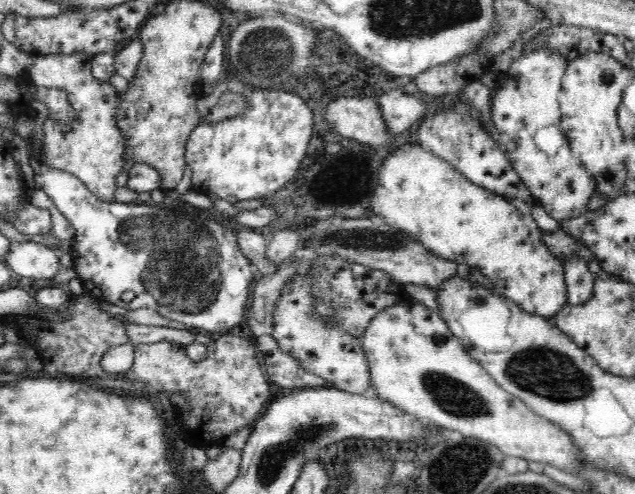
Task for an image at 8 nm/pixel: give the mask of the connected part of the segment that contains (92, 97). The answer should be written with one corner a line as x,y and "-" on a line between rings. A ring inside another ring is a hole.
84,52
36,54
28,75
36,86
64,90
77,115
71,124
66,125
51,117
45,120
42,126
42,143
46,167
66,171
78,177
100,200
114,202
116,176
124,166
123,153
126,148
126,139
121,135
121,129
116,122
120,95
108,81
97,81
94,78
92,60
93,57

